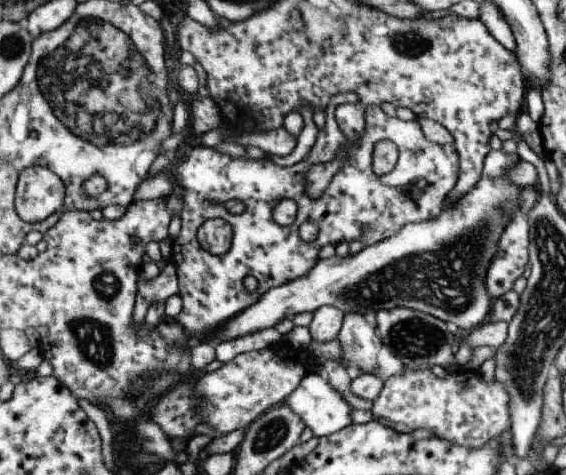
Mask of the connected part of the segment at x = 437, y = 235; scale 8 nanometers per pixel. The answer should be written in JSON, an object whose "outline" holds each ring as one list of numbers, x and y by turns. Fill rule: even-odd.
{"outline":[[492,150,489,155,486,155,484,159,484,170,483,175,480,177,480,183,468,193,464,195,460,201,456,203,450,203,450,205,445,204,442,213,436,217,436,219,430,219,429,221,422,221,421,223,410,223,403,228,399,233,396,233,391,239,386,239,385,241,380,241,379,243,374,243,374,245,367,245,363,251,360,253,350,253,348,257,340,257,340,255,334,255,332,259,321,259,318,258,318,261,312,269,300,277,300,279,294,279,294,281,288,281,285,285,281,287,273,288,271,291,268,291,262,299,255,306,250,307,250,309,244,311,243,314,240,314,238,318,232,319,231,322,228,322,226,327,221,327,221,330,218,331,212,338,207,338,203,341,208,341,213,345,222,343,222,341,228,341,231,339,238,339,238,337,244,337,244,335,252,335,252,333,258,333,258,331,264,331,264,329,276,328,276,323,284,322,284,319,294,320,298,315,304,314,305,312,310,312,314,314,316,311,320,310,320,307,324,305,332,305,337,309,340,309,344,314,346,313,377,313,382,309,394,309,394,307,406,307,414,309,416,311,424,312,426,314,434,315,439,319,442,319,444,322,450,322,455,324,461,330,474,331,476,328,483,327,488,316,491,314,491,311,494,307,494,300,488,293,487,287,487,277,488,269,490,269,492,263,496,259,496,255,500,251,500,239,503,238,504,231,508,229,508,225,512,223,512,219,515,218,516,211,520,209,520,201,523,198,524,189,516,183,512,183,510,179,510,171,512,167,520,161,520,157,516,153,502,153,501,150,494,151]]}

